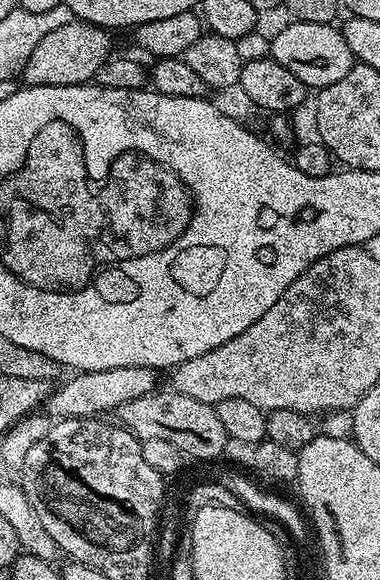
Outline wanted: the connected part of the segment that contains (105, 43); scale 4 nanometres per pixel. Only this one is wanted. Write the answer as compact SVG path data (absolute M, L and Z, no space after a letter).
M76 18L71 23L51 30L31 52L21 75L24 83L35 86L71 86L90 83L105 61L110 59L112 53L110 36L112 35L106 29Z

